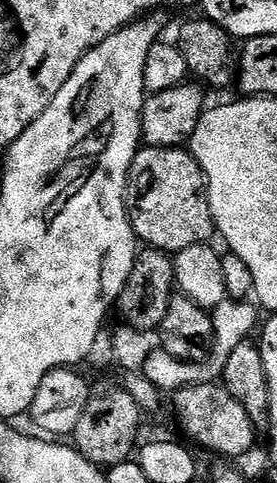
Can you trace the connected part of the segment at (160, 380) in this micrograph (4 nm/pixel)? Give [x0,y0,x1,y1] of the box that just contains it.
[141,298,261,393]

